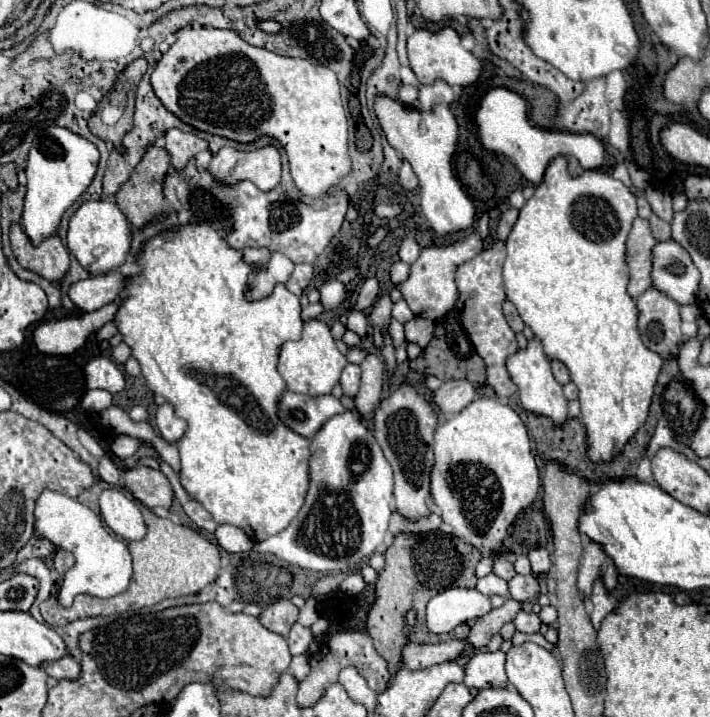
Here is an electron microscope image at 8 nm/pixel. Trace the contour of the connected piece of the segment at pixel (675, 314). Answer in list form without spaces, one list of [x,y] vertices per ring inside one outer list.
[[[655,288],[645,290],[635,304],[643,344],[663,360],[675,358],[681,344],[681,306]]]

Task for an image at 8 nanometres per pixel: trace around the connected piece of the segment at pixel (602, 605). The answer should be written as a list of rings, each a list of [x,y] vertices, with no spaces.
[[[601,576],[595,580],[593,584],[593,592],[591,592],[591,602],[593,602],[593,612],[591,612],[591,622],[593,622],[593,628],[599,630],[601,626],[601,620],[609,614],[609,612],[615,612],[617,610],[617,600],[613,594],[609,594],[609,590],[605,588]]]

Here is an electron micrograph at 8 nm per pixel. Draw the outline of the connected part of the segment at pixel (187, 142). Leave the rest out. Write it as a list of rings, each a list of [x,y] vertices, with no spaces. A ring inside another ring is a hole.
[[[171,128],[167,134],[165,134],[165,140],[167,140],[167,146],[165,150],[169,152],[171,156],[171,164],[175,170],[181,170],[185,168],[185,164],[197,156],[197,152],[201,150],[207,150],[207,142],[197,138],[195,134],[187,134],[187,132],[181,132],[177,128]]]

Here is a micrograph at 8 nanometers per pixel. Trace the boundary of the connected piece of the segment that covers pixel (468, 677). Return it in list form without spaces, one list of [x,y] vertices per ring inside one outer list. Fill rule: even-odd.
[[[479,650],[471,656],[469,664],[465,666],[465,680],[467,688],[491,688],[491,686],[507,686],[505,676],[505,652],[487,652]]]

